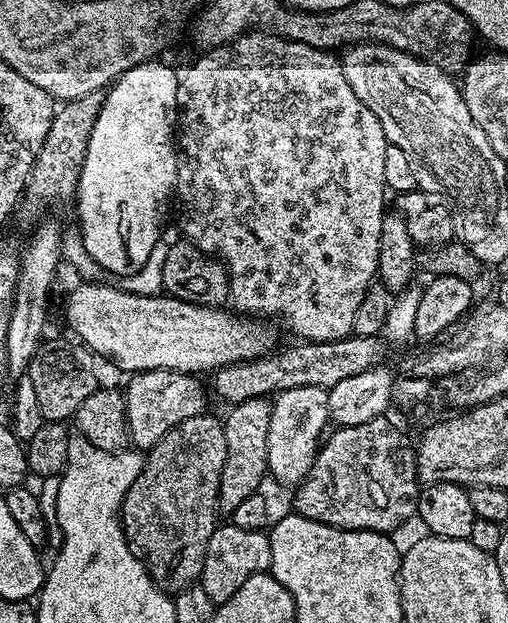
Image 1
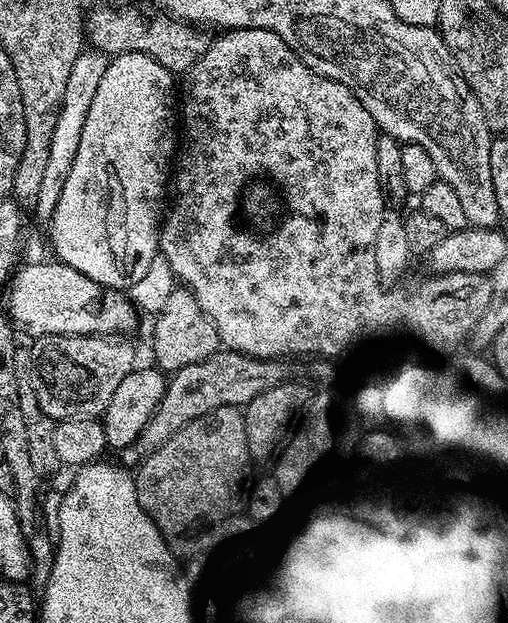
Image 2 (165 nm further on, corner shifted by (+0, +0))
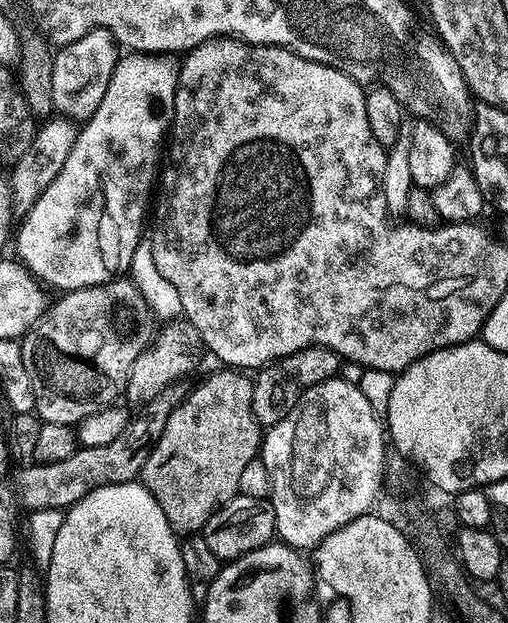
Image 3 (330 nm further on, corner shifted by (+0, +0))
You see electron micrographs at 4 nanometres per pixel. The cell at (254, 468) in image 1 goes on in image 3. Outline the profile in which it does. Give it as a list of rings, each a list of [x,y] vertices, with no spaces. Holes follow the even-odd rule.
[[[317,344],[312,348],[303,348],[289,356],[283,356],[272,364],[265,364],[255,373],[252,381],[254,390],[254,414],[261,426],[271,426],[283,420],[295,403],[302,398],[308,387],[333,379],[342,365],[342,358],[334,350],[323,348]]]

